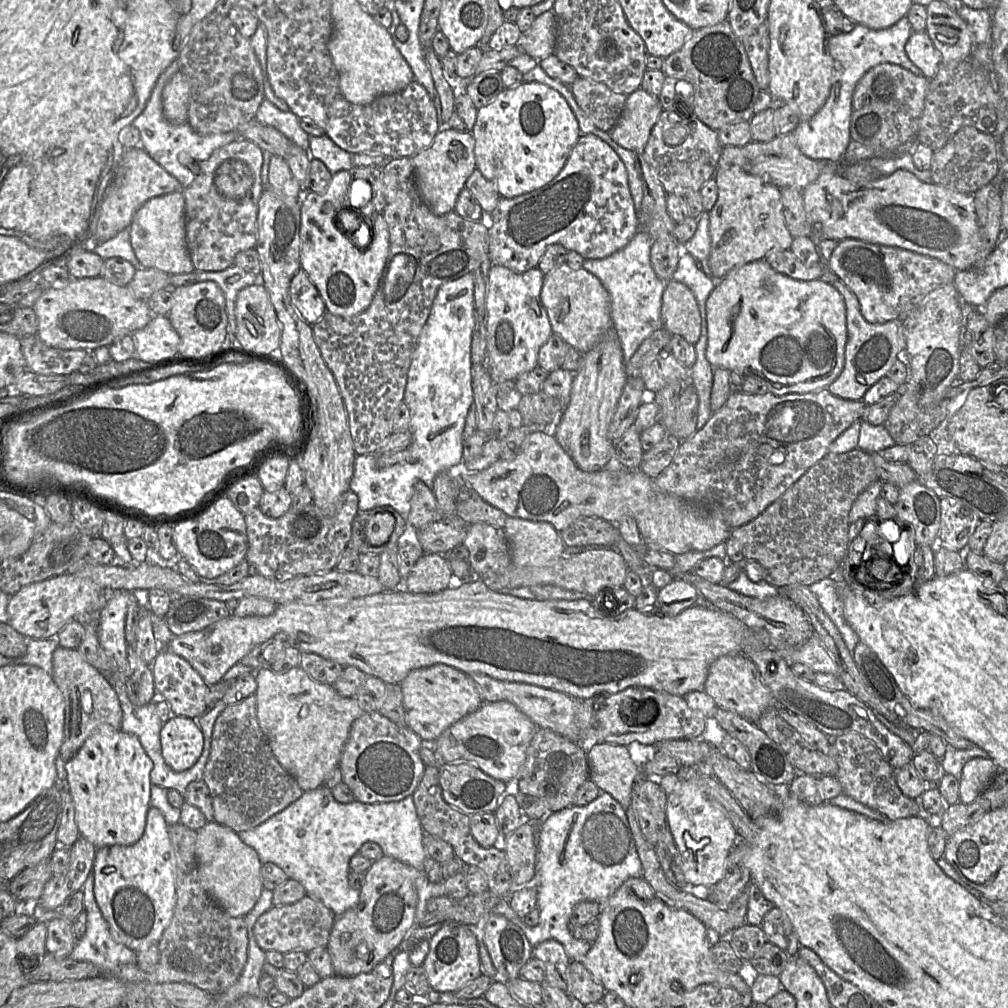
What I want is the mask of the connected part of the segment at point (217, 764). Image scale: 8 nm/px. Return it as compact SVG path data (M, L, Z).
M251 695L242 702L228 705L214 724L210 755L205 766L203 780L212 798L214 821L234 832L251 830L296 801L304 791L274 756L257 719L256 696Z

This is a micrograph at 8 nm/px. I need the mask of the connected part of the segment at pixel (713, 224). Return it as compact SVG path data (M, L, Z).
M738 166L717 168L714 175L717 201L709 211L711 277L719 281L733 269L764 259L773 250L788 250L793 238L783 216L780 189Z

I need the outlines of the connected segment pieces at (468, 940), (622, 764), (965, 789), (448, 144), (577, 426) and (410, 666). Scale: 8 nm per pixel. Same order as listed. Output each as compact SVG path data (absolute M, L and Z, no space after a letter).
M445 921L429 940L429 952L422 964L431 989L455 993L482 975L479 947L475 934L467 925Z
M600 743L588 745L589 779L609 793L626 811L631 805L631 791L640 771L625 745Z
M973 758L966 762L960 780L960 800L974 802L1000 771L991 758Z
M442 126L431 145L411 157L418 192L434 214L443 216L454 211L460 192L476 169L474 147L475 140L471 132L460 133L449 126Z
M614 329L591 350L582 354L574 373L569 403L557 426L551 430L560 446L583 471L601 470L615 457L615 442L608 438L608 426L627 379L626 362Z
M473 577L471 580L464 582L454 582L452 587L431 594L414 594L401 587L394 591L384 591L375 595L354 599L325 600L318 604L290 602L277 605L275 612L269 616L237 617L231 614L202 630L173 636L166 648L187 660L209 687L218 683L224 674L233 665L240 662L255 646L279 632L285 632L291 636L293 646L301 653L315 653L326 659L333 660L343 667L355 666L365 674L379 678L385 683L400 684L414 669L425 668L434 664L445 664L466 674L484 674L497 680L531 684L565 693L575 699L588 699L595 695L611 695L629 687L647 688L685 697L690 692L703 690L709 667L716 659L725 655L742 653L742 640L745 638L745 631L748 629L743 622L732 614L714 608L705 608L697 604L685 609L677 616L668 616L657 605L654 605L644 610L633 607L619 615L604 617L595 610L589 600L522 599L493 591L482 580Z

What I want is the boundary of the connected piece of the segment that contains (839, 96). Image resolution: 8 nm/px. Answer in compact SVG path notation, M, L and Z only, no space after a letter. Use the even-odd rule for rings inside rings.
M905 15L889 28L874 30L856 24L849 33L832 35L828 40L830 55L833 59L833 74L829 96L822 108L808 120L801 121L792 132L793 139L801 153L812 160L828 160L844 163L844 156L851 141L850 121L852 98L861 77L872 67L882 63L893 63L909 70L915 76L923 76L908 58L905 45L913 29Z

